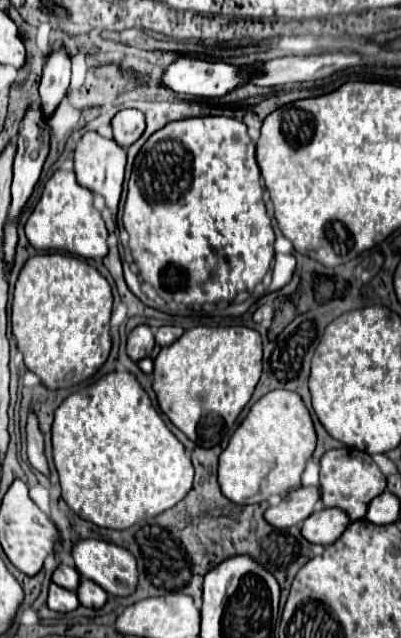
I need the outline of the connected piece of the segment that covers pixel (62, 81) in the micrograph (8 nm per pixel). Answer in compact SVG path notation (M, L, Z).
M55 50L43 68L43 78L39 86L41 94L41 112L45 118L49 118L59 102L65 98L67 88L69 88L69 78L71 78L71 62L63 60L57 56L59 50Z

